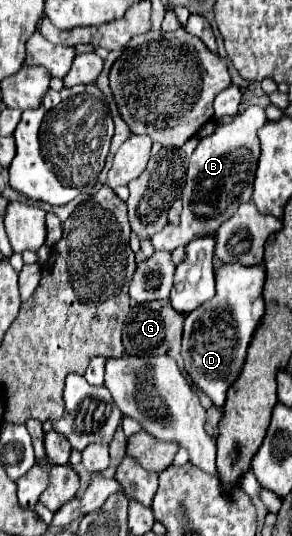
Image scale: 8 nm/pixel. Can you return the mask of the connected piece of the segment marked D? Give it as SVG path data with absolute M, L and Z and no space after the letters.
M222 264L216 270L216 296L186 316L182 340L184 366L194 384L210 396L216 408L222 408L226 390L240 374L246 348L264 314L262 284L264 266Z

